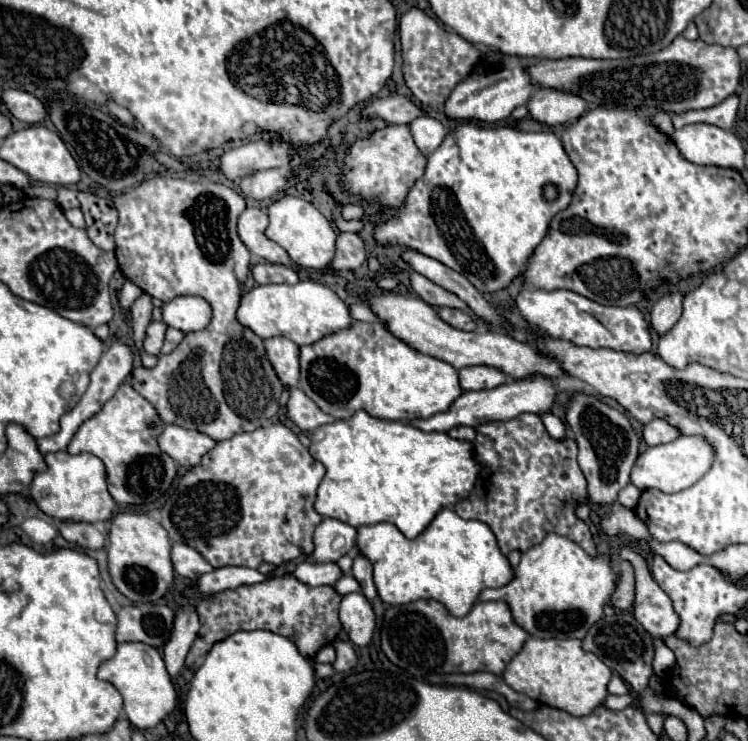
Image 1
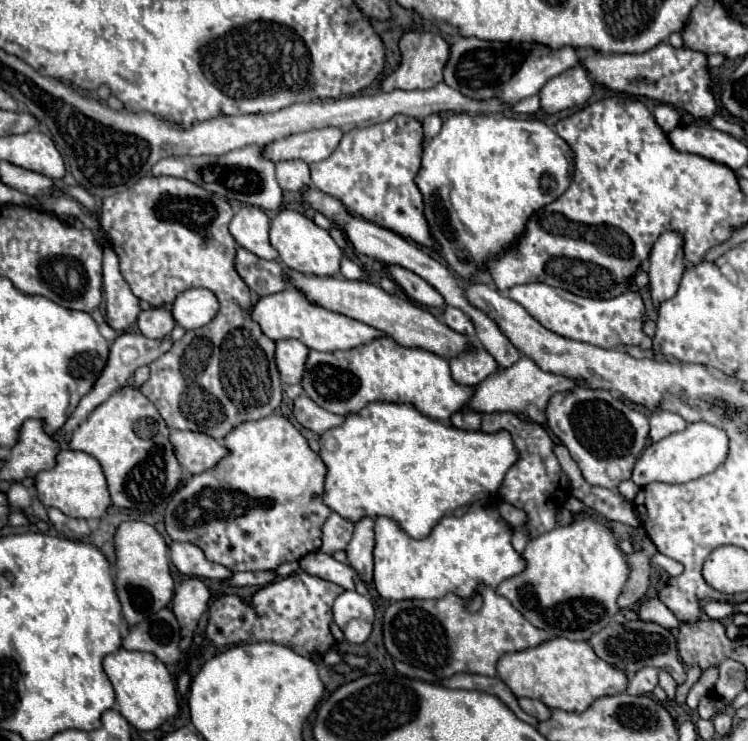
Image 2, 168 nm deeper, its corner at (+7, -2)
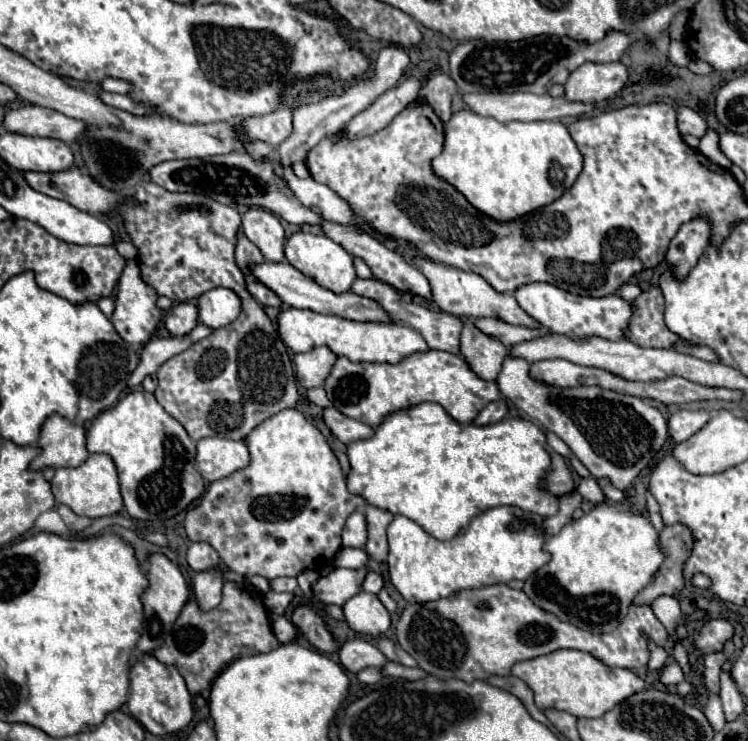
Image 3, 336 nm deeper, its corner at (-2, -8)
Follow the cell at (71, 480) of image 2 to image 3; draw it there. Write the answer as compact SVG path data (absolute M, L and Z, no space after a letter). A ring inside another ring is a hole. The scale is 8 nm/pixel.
M103 453L89 455L87 461L81 463L79 467L55 469L55 477L51 479L51 491L53 491L57 503L63 503L73 513L85 515L89 519L97 519L97 517L105 517L105 515L115 515L123 507L115 463L111 461L109 455L103 455Z

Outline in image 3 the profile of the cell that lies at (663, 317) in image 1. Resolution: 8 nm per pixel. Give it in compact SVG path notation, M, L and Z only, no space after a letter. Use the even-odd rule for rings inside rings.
M695 219L683 225L677 235L671 239L665 253L665 263L671 269L673 277L685 281L687 273L695 267L701 253L709 245L709 223L707 219Z

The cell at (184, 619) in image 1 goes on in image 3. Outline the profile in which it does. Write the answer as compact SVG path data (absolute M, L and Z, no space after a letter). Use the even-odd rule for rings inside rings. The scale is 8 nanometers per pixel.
M203 571L193 577L193 599L197 601L201 611L211 611L221 601L221 573L219 571Z

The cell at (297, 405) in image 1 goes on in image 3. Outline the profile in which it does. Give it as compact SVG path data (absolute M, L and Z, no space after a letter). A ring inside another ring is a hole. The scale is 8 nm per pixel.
M335 407L323 409L323 423L331 429L331 433L341 441L341 443L351 443L357 439L367 439L373 429L369 425L363 425L343 413L339 413Z

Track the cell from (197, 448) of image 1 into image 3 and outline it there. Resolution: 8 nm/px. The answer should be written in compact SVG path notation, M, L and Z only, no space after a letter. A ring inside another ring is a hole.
M205 437L197 441L195 469L205 481L223 479L249 463L249 451L243 441Z

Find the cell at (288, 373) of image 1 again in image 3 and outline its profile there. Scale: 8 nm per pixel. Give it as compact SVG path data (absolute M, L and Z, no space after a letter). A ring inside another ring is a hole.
M315 347L307 353L297 353L293 361L295 361L295 373L299 385L305 389L321 387L335 359L337 355L331 353L327 347Z

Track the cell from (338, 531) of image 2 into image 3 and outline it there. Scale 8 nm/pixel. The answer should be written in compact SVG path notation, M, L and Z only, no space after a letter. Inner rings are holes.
M355 511L347 517L341 539L343 539L343 547L363 547L365 545L367 527L365 527L365 515L361 511Z

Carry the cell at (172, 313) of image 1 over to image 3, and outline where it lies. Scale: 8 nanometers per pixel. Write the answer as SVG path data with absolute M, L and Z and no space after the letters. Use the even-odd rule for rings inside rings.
M211 289L197 299L199 323L219 329L229 325L241 313L241 301L231 289Z

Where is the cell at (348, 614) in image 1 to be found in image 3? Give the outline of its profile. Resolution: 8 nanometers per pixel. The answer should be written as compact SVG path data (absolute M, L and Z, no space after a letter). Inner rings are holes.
M357 593L343 605L345 621L347 625L361 635L367 637L379 637L391 627L391 619L383 603L377 599L377 595L371 593Z

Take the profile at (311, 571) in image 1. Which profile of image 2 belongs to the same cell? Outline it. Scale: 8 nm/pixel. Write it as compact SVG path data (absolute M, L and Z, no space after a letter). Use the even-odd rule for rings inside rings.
M314 551L306 557L302 557L300 567L306 573L332 581L344 589L354 589L354 579L358 577L358 573L348 563L340 563L334 557L326 555L324 551Z

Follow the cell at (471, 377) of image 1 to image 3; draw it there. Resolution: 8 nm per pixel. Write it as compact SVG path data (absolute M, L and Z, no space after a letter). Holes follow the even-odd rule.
M465 321L461 331L461 357L479 379L495 381L505 355L507 349L503 347L503 343L479 333L479 329L475 329L471 321Z

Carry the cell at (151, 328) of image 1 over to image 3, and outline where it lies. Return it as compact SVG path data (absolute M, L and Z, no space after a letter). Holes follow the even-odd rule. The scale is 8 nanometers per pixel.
M175 303L165 313L165 329L171 337L183 337L197 325L195 303Z

